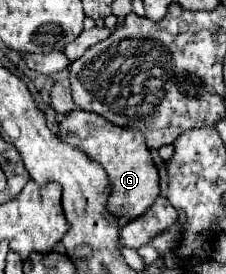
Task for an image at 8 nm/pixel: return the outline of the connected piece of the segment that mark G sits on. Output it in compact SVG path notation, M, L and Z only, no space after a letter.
M77 107L65 113L57 127L59 141L81 149L91 161L97 161L105 169L109 177L107 211L111 215L135 219L155 201L155 197L159 195L159 175L153 157L145 145L145 137L141 137L141 133L133 133L131 129L115 129L101 115Z

